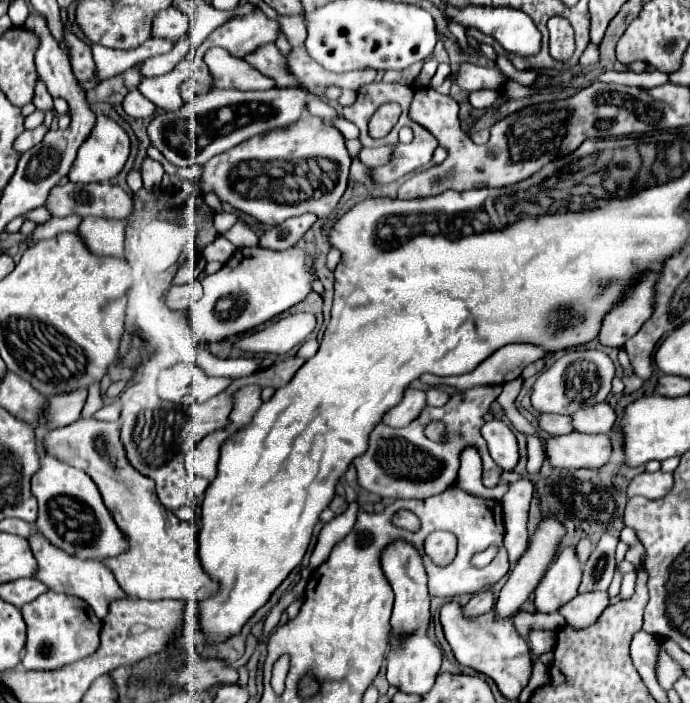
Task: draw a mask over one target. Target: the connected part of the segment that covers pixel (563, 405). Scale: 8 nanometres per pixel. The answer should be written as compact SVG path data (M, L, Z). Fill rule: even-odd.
M569 350L553 366L543 370L533 384L531 406L543 414L573 414L581 408L605 402L611 392L611 380L615 376L615 366L607 354L601 350Z

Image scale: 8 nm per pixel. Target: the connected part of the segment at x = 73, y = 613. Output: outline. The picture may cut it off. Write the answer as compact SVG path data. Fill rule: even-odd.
M53 590L41 594L33 602L21 608L27 624L27 642L21 664L27 670L57 670L65 664L73 664L91 656L99 648L101 620L85 604L85 600L69 594L57 594Z

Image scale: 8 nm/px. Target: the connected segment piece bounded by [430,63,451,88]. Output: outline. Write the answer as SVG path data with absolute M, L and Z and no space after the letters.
M442 63L438 66L436 73L430 81L430 86L436 88L440 86L451 74L451 68L448 64Z

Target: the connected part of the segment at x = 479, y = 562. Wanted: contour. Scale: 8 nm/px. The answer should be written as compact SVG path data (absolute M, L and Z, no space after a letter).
M493 546L493 548L488 548L487 550L475 554L472 559L471 563L476 567L485 567L497 554L497 546Z

